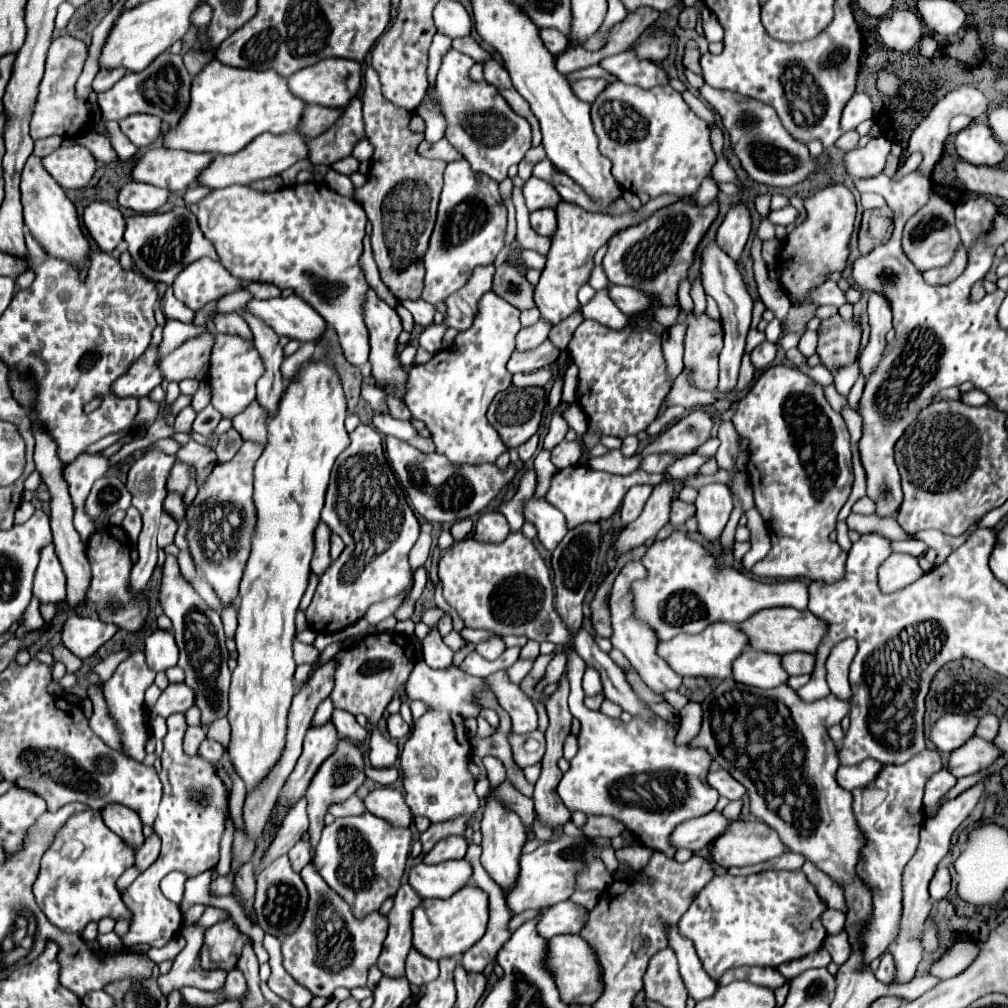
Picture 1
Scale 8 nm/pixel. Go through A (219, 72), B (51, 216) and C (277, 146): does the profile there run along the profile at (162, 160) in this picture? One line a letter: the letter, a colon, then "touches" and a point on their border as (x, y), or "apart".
A: touches (187, 151)
B: apart
C: touches (204, 168)

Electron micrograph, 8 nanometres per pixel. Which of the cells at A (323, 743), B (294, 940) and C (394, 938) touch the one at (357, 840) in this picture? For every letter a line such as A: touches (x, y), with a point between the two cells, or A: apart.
A: apart
B: touches (339, 894)
C: touches (399, 886)

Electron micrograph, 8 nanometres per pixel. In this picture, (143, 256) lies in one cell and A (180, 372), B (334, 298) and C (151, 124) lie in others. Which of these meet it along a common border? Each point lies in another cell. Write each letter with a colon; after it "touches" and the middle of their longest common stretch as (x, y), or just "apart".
A: apart
B: touches (202, 233)
C: apart

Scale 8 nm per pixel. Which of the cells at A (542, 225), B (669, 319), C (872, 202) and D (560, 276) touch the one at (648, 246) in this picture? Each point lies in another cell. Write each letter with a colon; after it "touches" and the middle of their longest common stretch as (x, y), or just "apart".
A: apart
B: touches (664, 305)
C: apart
D: touches (644, 219)

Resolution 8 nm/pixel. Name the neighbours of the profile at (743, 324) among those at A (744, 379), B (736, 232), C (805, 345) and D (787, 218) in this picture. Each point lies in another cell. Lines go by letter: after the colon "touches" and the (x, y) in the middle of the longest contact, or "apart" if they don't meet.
A: touches (738, 370)
B: touches (724, 251)
C: apart
D: apart

